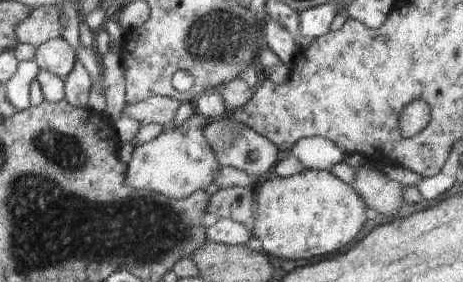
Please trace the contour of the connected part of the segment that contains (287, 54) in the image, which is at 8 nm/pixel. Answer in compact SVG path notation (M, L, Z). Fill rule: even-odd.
M270 16L262 21L264 23L263 42L283 63L292 65L299 50L299 46L296 46L294 41L295 37L284 29L284 25L280 25Z

